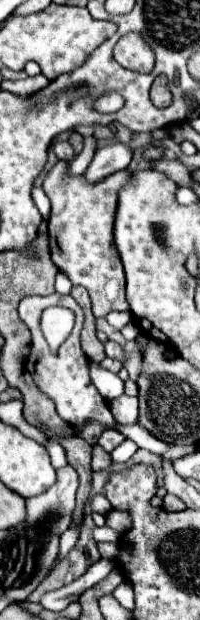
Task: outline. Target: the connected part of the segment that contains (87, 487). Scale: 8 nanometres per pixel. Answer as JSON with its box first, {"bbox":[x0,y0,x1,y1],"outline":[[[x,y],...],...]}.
{"bbox":[57,435,91,525],"outline":[[[77,435],[71,437],[57,437],[57,441],[61,443],[61,447],[67,453],[67,463],[77,471],[79,475],[79,489],[77,489],[77,509],[75,509],[75,517],[73,517],[73,525],[83,517],[83,505],[89,497],[91,491],[91,481],[89,481],[89,473],[91,473],[91,445],[87,441],[83,441]]]}

